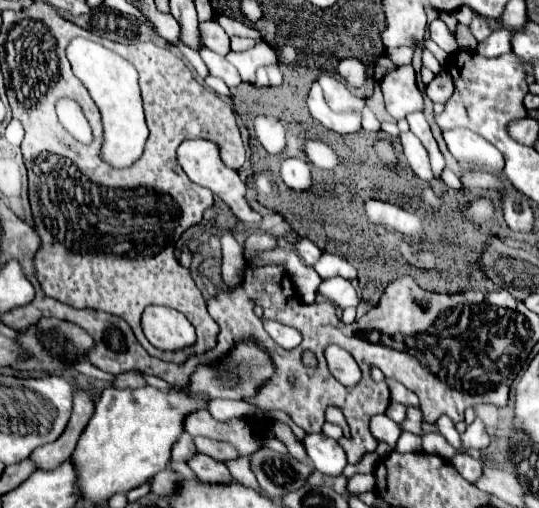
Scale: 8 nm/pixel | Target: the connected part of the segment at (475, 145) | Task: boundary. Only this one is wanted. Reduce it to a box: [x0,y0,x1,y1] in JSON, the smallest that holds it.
[443,128,505,172]

